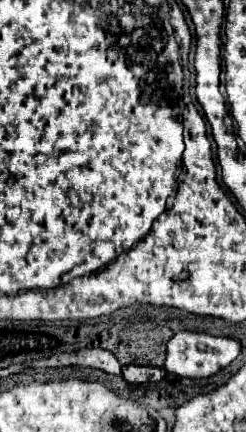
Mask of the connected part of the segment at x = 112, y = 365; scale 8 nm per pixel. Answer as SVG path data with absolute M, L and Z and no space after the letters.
M86 348L80 350L76 354L70 356L70 366L82 366L82 368L98 368L106 374L112 376L120 376L122 374L122 366L116 360L114 354L110 354L108 350L102 348Z

